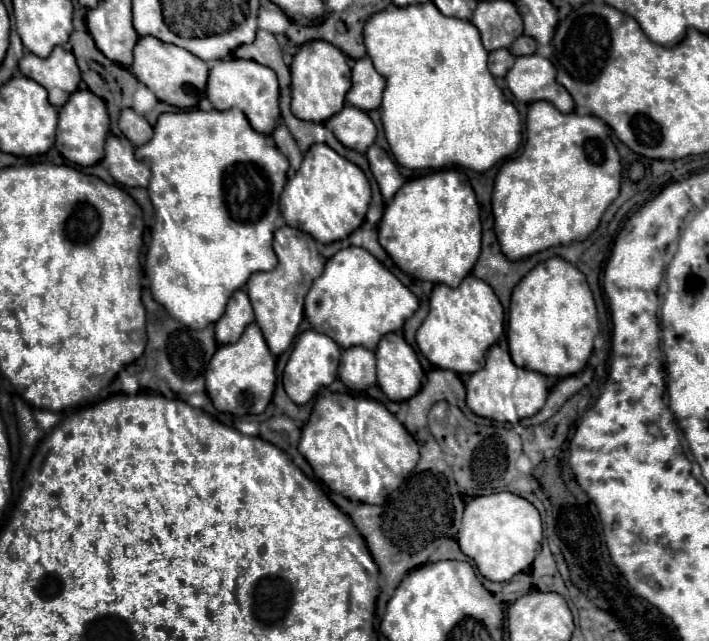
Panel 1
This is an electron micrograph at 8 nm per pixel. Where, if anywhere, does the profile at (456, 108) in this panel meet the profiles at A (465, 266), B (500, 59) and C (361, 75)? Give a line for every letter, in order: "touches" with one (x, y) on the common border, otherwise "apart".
A: touches (449, 167)
B: touches (487, 66)
C: touches (382, 75)

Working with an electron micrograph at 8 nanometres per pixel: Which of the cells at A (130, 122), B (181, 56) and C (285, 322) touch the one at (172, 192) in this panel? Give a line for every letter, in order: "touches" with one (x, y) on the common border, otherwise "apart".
A: touches (148, 140)
B: touches (188, 108)
C: touches (274, 253)

